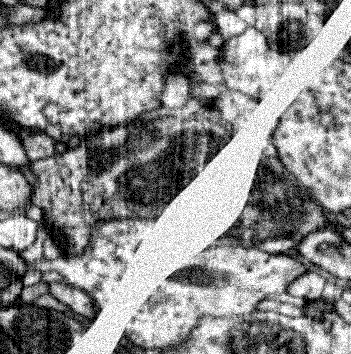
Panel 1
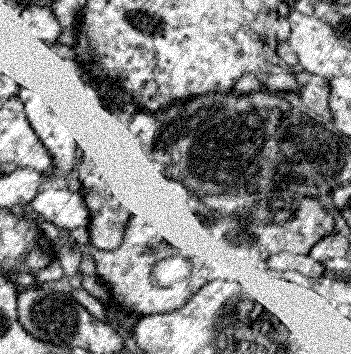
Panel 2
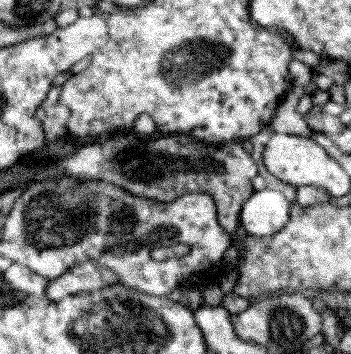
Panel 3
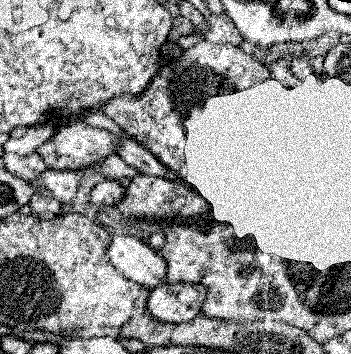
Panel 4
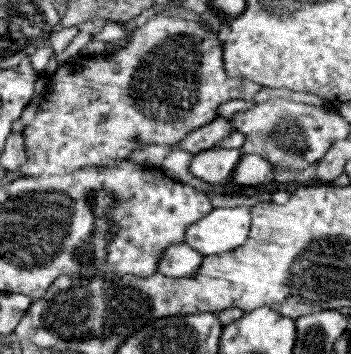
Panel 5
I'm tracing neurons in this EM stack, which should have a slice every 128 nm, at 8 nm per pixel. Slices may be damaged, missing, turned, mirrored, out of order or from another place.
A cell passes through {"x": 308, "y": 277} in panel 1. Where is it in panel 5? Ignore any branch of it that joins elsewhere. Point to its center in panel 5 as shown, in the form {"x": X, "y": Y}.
{"x": 11, "y": 306}

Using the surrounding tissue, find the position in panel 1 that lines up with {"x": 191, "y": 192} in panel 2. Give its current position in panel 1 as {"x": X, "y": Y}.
{"x": 129, "y": 222}

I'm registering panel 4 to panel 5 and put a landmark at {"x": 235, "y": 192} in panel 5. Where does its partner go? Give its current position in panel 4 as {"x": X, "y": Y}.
{"x": 136, "y": 223}

